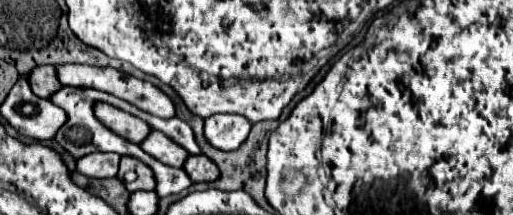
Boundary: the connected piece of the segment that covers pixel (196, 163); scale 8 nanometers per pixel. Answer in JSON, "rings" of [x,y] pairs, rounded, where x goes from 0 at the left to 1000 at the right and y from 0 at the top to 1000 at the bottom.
{"rings":[[[372,721],[372,730],[361,749],[361,795],[365,795],[365,814],[368,814],[380,851],[388,851],[388,842],[411,851],[411,842],[427,833],[423,767],[419,767],[407,730],[400,730],[400,721]]]}

